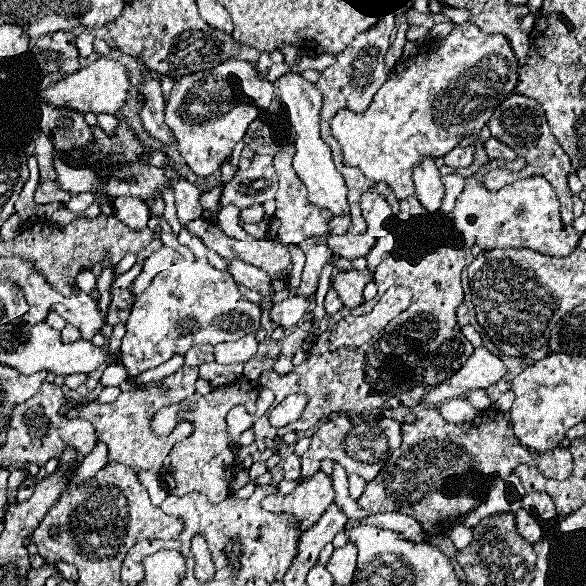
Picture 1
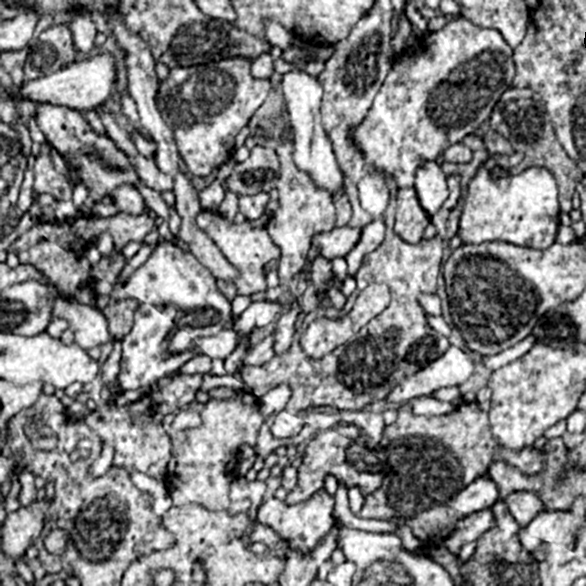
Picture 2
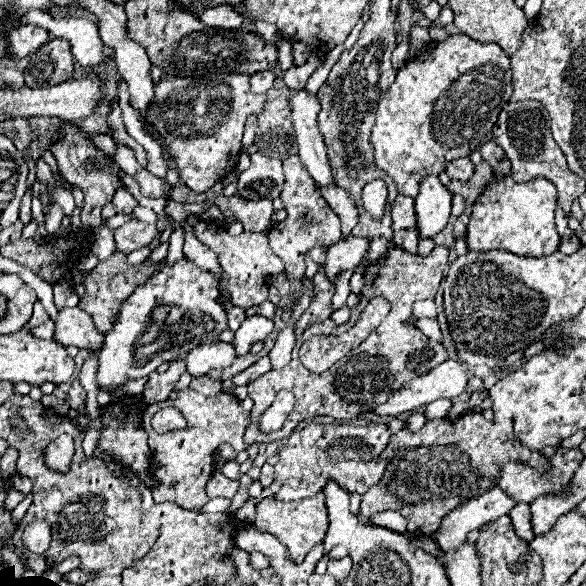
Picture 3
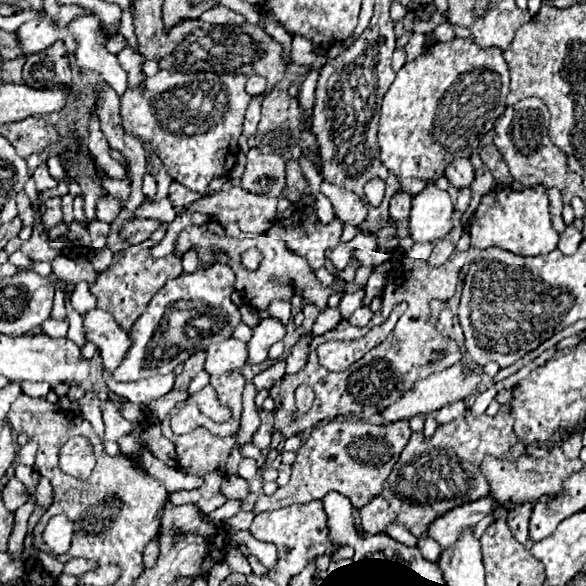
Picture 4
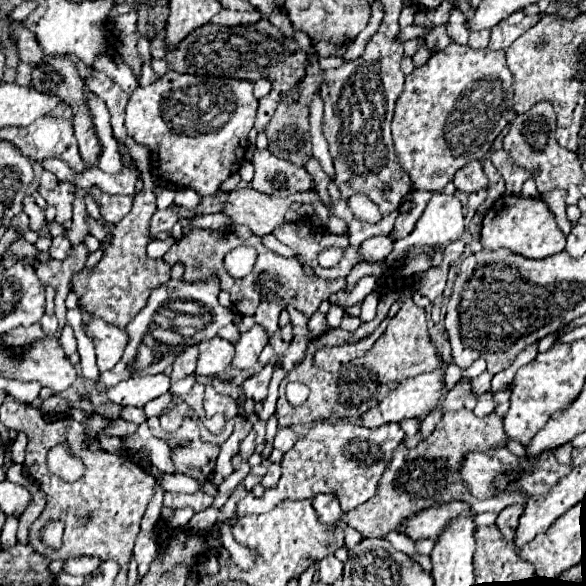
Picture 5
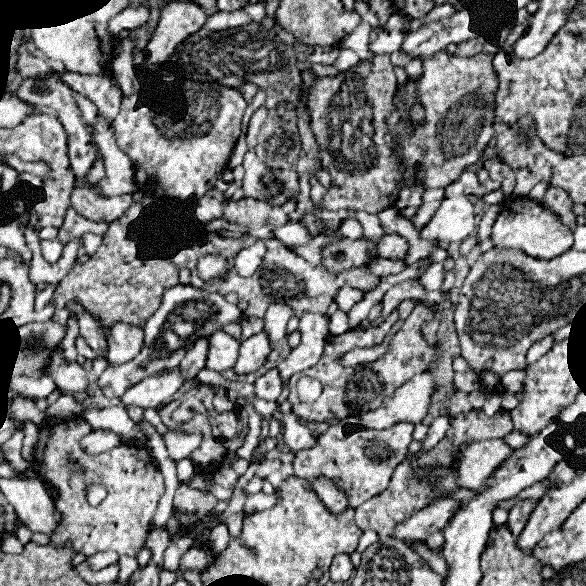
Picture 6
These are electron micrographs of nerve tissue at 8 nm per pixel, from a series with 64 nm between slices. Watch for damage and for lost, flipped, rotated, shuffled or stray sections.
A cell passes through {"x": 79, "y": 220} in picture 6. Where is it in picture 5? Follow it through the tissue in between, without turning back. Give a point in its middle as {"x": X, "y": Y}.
{"x": 78, "y": 232}

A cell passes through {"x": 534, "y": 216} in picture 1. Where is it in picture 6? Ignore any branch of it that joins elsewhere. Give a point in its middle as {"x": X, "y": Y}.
{"x": 526, "y": 224}

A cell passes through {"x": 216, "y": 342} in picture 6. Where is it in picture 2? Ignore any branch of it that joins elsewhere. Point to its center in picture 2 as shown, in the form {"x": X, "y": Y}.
{"x": 220, "y": 347}

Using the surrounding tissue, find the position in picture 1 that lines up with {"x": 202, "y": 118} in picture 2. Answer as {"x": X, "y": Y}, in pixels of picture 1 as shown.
{"x": 202, "y": 127}

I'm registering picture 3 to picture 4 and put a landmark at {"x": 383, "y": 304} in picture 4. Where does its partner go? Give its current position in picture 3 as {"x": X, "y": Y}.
{"x": 365, "y": 306}

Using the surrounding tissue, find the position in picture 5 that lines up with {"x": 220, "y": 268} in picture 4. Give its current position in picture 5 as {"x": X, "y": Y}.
{"x": 211, "y": 268}

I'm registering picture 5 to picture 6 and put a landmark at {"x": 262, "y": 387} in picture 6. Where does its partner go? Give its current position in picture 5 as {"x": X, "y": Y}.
{"x": 251, "y": 390}

